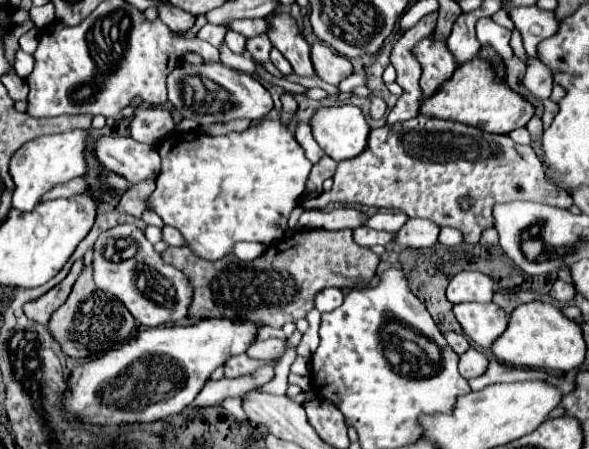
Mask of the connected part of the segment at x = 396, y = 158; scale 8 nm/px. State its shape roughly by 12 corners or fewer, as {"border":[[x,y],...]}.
{"border":[[415,116],[305,208],[355,202],[477,244],[493,208],[571,208],[535,152]]}

